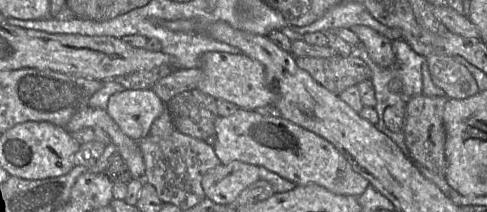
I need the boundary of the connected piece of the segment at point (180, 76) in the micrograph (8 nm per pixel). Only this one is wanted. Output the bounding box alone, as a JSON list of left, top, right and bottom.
[151,68,202,104]

